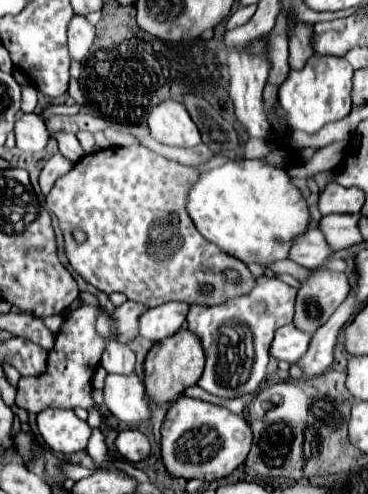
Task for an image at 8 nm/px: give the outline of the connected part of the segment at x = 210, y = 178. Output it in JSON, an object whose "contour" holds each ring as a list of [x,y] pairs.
{"contour":[[[237,160],[203,172],[189,192],[187,212],[205,240],[211,240],[223,252],[239,258],[245,264],[255,262],[263,268],[271,266],[277,260],[289,258],[293,240],[309,230],[311,218],[307,200],[303,198],[299,188],[291,184],[285,168],[273,168],[271,164],[265,164],[265,160]]]}

